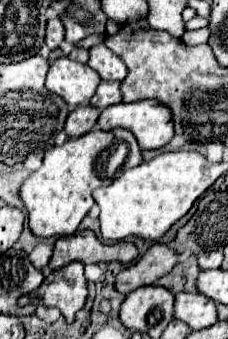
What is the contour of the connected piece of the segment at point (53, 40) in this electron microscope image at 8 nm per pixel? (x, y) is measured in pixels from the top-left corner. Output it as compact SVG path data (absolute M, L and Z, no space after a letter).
M53 18L47 22L47 34L45 34L45 44L55 50L63 42L63 22L59 18Z

